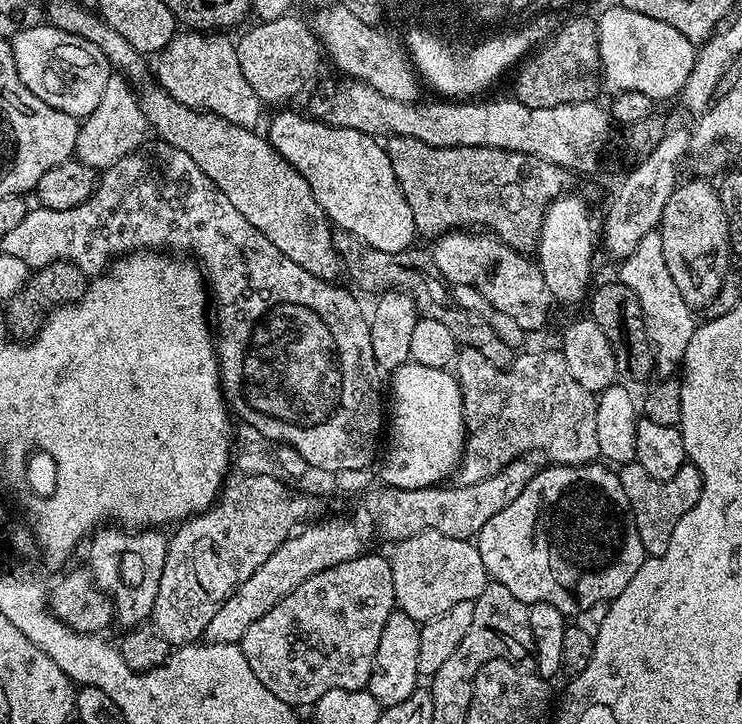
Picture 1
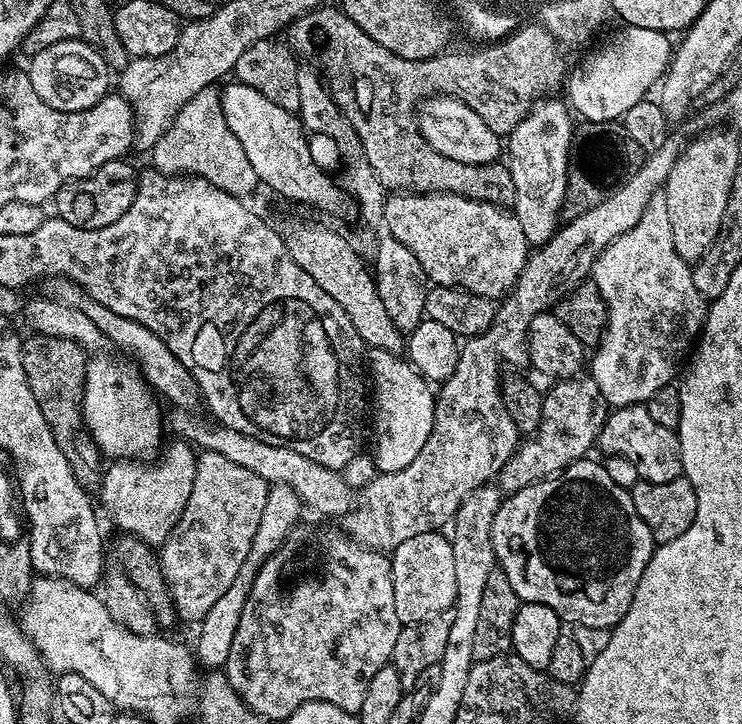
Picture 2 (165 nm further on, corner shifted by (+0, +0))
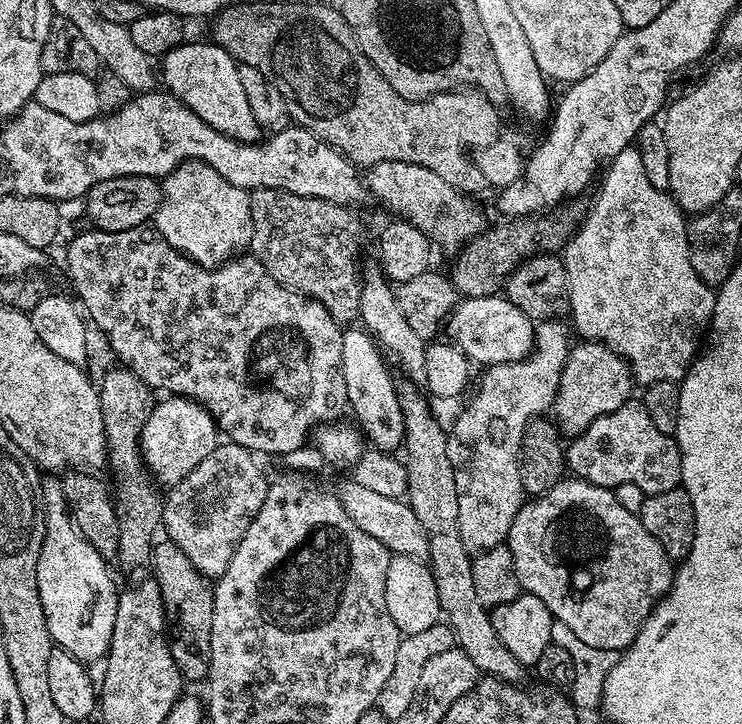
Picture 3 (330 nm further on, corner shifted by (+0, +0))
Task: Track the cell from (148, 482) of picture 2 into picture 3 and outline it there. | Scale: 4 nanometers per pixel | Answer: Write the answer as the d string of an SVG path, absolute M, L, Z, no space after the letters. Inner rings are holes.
M173 395L164 399L168 400L162 401L161 404L159 401L153 407L150 418L146 418L146 426L140 435L140 452L144 455L144 465L154 477L155 483L160 486L171 486L182 482L182 478L186 478L186 474L190 474L190 470L194 470L194 466L198 466L198 462L203 462L210 454L210 450L216 448L218 429L215 418L197 400Z

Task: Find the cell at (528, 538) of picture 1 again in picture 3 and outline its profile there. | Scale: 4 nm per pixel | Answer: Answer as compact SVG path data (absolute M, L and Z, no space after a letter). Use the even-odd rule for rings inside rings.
M579 478L562 479L542 495L525 499L514 518L514 526L510 526L510 534L506 543L512 555L514 570L521 589L529 596L542 598L542 602L546 602L546 606L555 619L570 626L570 630L574 630L574 634L578 634L578 638L582 638L582 642L586 642L586 646L594 646L598 650L623 653L624 649L630 647L634 642L638 630L656 608L656 603L672 589L674 561L666 554L666 550L662 550L662 546L658 546L658 542L652 537L650 530L646 530L646 526L642 526L639 515L626 510L615 498L613 489L594 486Z

